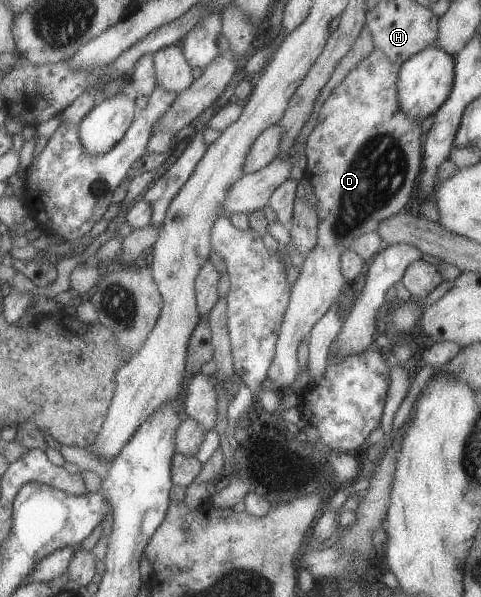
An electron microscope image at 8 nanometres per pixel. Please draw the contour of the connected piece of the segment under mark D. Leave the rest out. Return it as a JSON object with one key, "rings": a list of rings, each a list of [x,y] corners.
{"rings":[[[380,49],[372,51],[352,66],[344,79],[329,93],[317,116],[316,124],[308,134],[304,150],[307,158],[305,175],[317,198],[316,244],[304,258],[300,274],[290,289],[289,301],[283,314],[275,342],[275,355],[267,370],[267,377],[278,390],[292,386],[298,372],[296,348],[308,337],[312,325],[332,306],[342,292],[345,280],[341,275],[339,256],[347,244],[364,233],[375,232],[377,224],[400,212],[406,206],[416,176],[421,171],[420,124],[400,110],[397,101],[397,72],[399,65],[391,61]]]}

